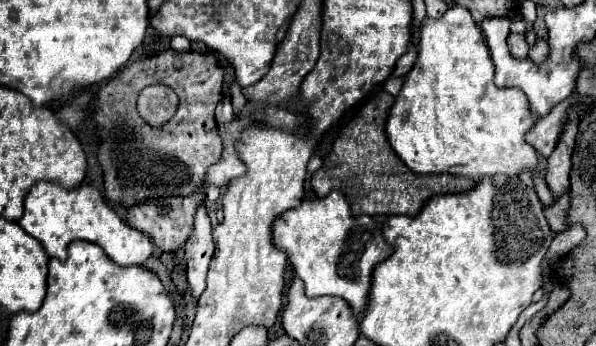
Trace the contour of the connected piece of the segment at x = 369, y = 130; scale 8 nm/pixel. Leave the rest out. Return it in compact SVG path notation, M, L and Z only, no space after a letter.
M384 92L384 98L374 98L370 100L360 114L350 120L340 136L336 138L332 152L326 156L322 168L312 176L310 184L312 190L324 198L332 190L338 190L344 194L344 198L350 204L350 210L354 216L368 214L408 214L414 216L420 212L422 204L436 196L436 194L454 194L454 192L464 192L470 190L476 182L472 178L464 176L454 176L454 174L426 174L424 178L420 174L414 174L390 148L384 124L388 110L394 102L394 96Z

